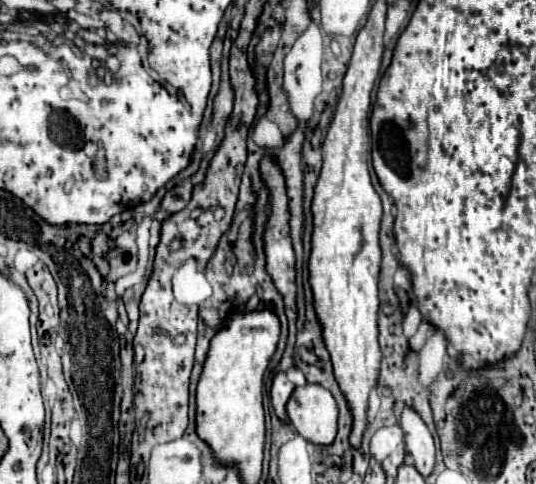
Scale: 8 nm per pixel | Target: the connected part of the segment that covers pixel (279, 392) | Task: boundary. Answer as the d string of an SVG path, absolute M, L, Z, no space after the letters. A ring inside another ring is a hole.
M276 373L272 389L270 389L270 399L272 399L272 405L274 405L274 411L276 411L278 419L284 421L284 423L288 423L286 403L288 403L292 393L294 393L294 385L288 381L288 377L284 373Z

